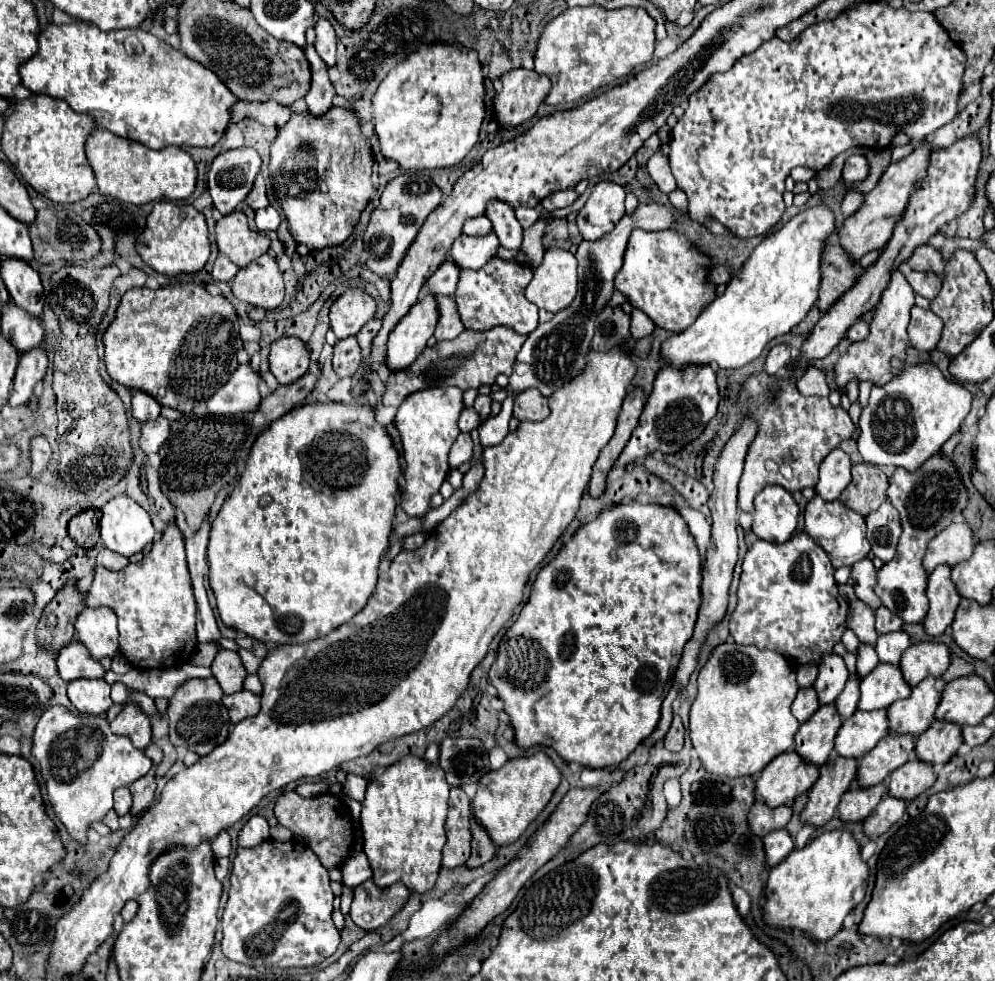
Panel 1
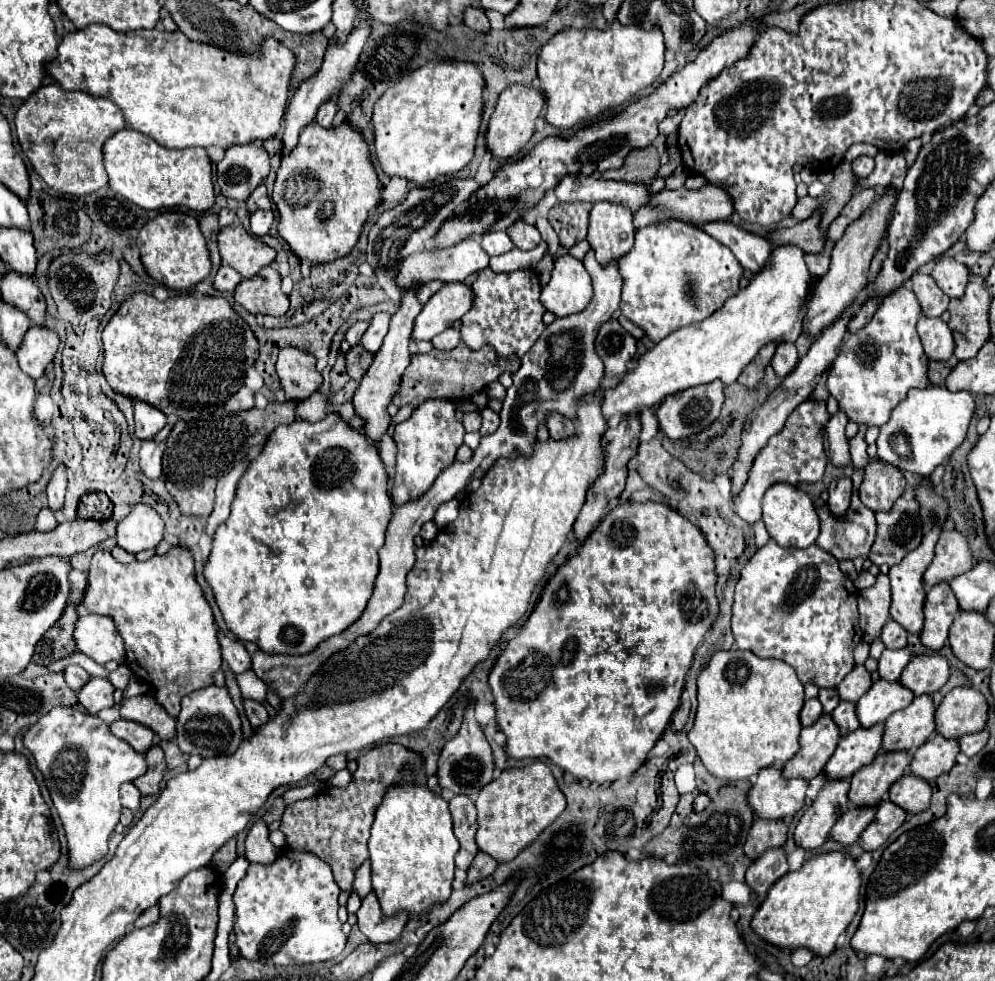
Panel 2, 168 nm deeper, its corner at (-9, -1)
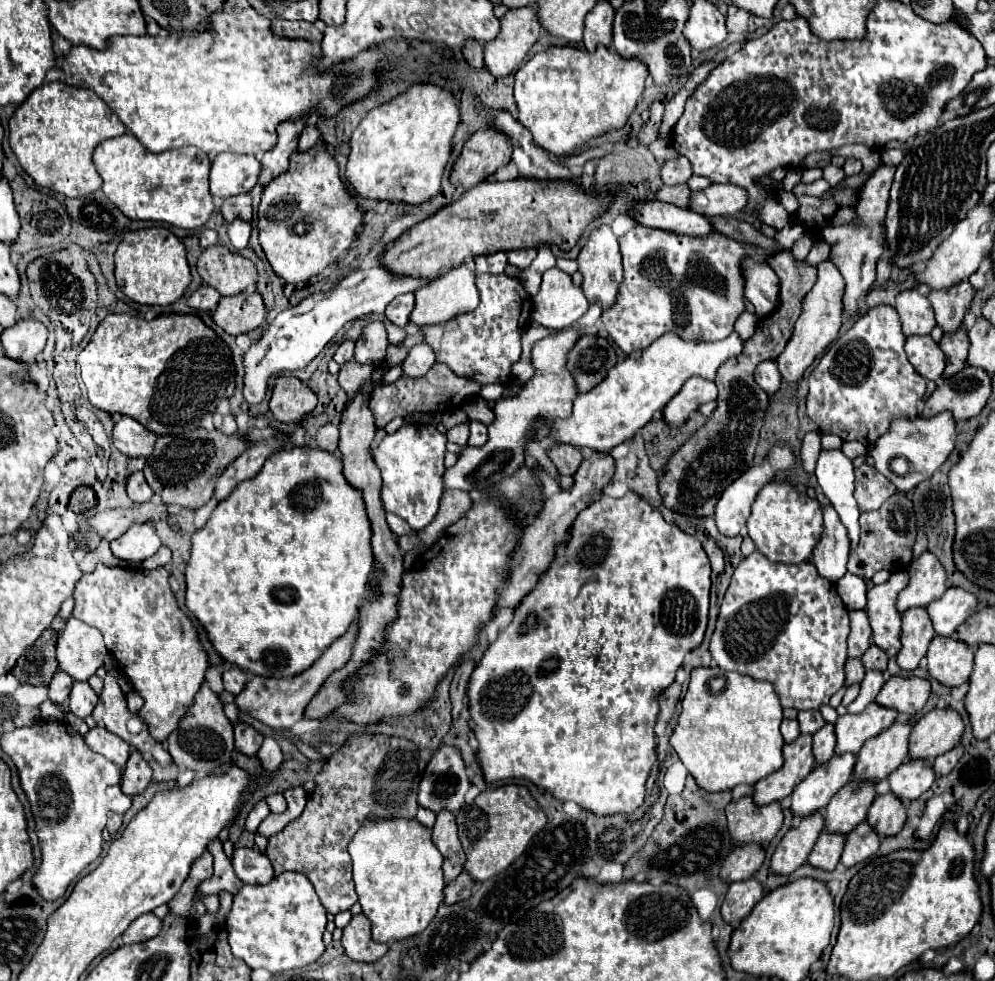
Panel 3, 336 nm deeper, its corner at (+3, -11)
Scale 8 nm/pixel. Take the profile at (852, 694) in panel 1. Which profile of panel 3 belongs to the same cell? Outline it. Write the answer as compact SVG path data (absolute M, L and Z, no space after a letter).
M826 724L824 728L818 730L818 734L812 736L812 754L814 754L816 766L822 762L828 762L834 756L834 746L836 746L834 726Z

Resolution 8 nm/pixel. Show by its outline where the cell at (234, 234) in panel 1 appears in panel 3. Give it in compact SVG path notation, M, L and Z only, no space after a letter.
M214 244L200 254L198 274L222 296L234 296L246 288L254 288L258 276L250 260L222 244Z

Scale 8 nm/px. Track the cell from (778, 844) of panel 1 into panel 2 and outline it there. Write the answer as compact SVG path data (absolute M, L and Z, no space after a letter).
M770 848L746 872L746 884L754 890L756 896L766 896L770 886L788 872L788 860L784 848Z

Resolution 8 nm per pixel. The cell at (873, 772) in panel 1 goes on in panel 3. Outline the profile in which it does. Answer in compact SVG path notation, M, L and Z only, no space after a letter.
M848 782L824 810L824 832L850 834L850 830L854 830L860 822L866 820L874 796L874 784Z

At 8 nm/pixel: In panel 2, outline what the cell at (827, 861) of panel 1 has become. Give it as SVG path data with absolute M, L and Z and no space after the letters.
M832 850L812 856L800 870L784 874L770 888L766 900L752 918L752 928L780 948L810 948L818 956L828 956L836 948L838 936L848 928L860 906L862 874L856 858L848 852Z

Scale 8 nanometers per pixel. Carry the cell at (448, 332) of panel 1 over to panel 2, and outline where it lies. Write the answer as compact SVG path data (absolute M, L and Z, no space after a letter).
M448 328L448 330L444 330L440 336L436 336L432 340L434 348L438 348L438 350L452 350L452 348L458 346L458 342L460 342L458 328Z

